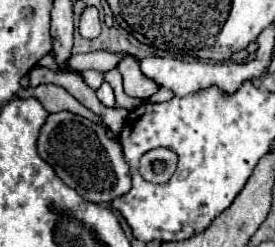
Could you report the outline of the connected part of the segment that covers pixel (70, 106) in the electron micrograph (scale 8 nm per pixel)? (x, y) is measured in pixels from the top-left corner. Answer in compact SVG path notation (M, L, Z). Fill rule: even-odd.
M41 84L37 88L19 88L17 92L19 98L37 98L43 108L47 112L61 112L61 110L67 110L67 112L73 112L73 114L79 114L83 118L89 118L97 124L103 124L101 118L97 118L91 110L85 110L85 106L81 106L81 102L77 102L65 88L61 86L53 86L53 84Z

